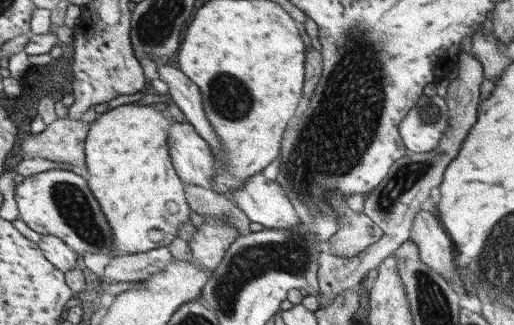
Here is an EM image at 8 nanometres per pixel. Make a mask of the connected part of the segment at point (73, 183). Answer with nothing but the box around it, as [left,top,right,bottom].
[17,169,124,258]

